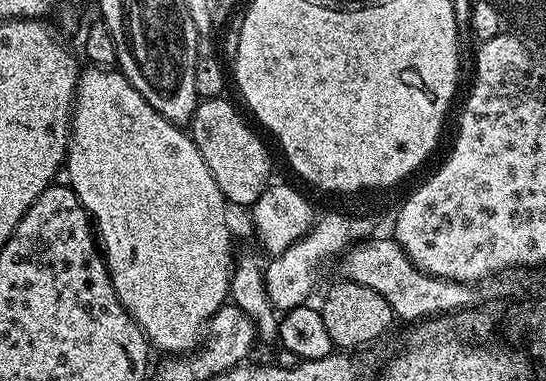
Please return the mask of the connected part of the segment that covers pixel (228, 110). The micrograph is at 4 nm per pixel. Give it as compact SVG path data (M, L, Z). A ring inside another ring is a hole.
M228 97L200 99L192 114L190 134L225 200L248 209L258 201L258 197L262 197L273 176L272 159L263 141L252 132L253 124L245 119L236 112Z

